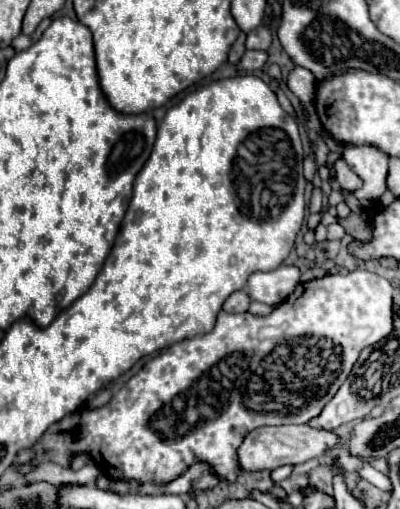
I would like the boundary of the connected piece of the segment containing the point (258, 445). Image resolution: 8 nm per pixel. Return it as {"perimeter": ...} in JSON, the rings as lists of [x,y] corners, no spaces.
{"perimeter":[[[279,425],[279,427],[261,427],[253,429],[237,449],[239,463],[245,471],[261,471],[261,469],[277,469],[281,465],[297,465],[307,459],[319,457],[327,453],[329,449],[335,447],[337,435],[333,431],[323,431],[323,429],[313,429],[309,425]]]}

